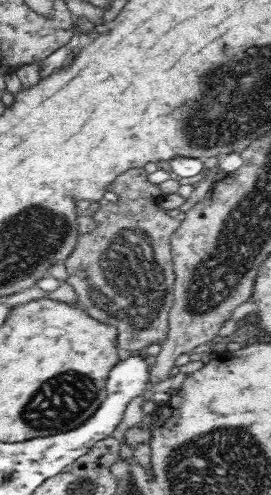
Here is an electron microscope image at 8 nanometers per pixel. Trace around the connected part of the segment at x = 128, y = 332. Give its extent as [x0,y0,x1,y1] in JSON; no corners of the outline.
[64,170,184,353]

